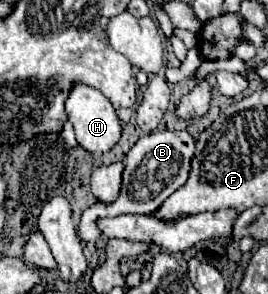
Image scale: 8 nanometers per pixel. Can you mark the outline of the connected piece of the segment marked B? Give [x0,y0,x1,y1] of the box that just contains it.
[79,130,195,242]

